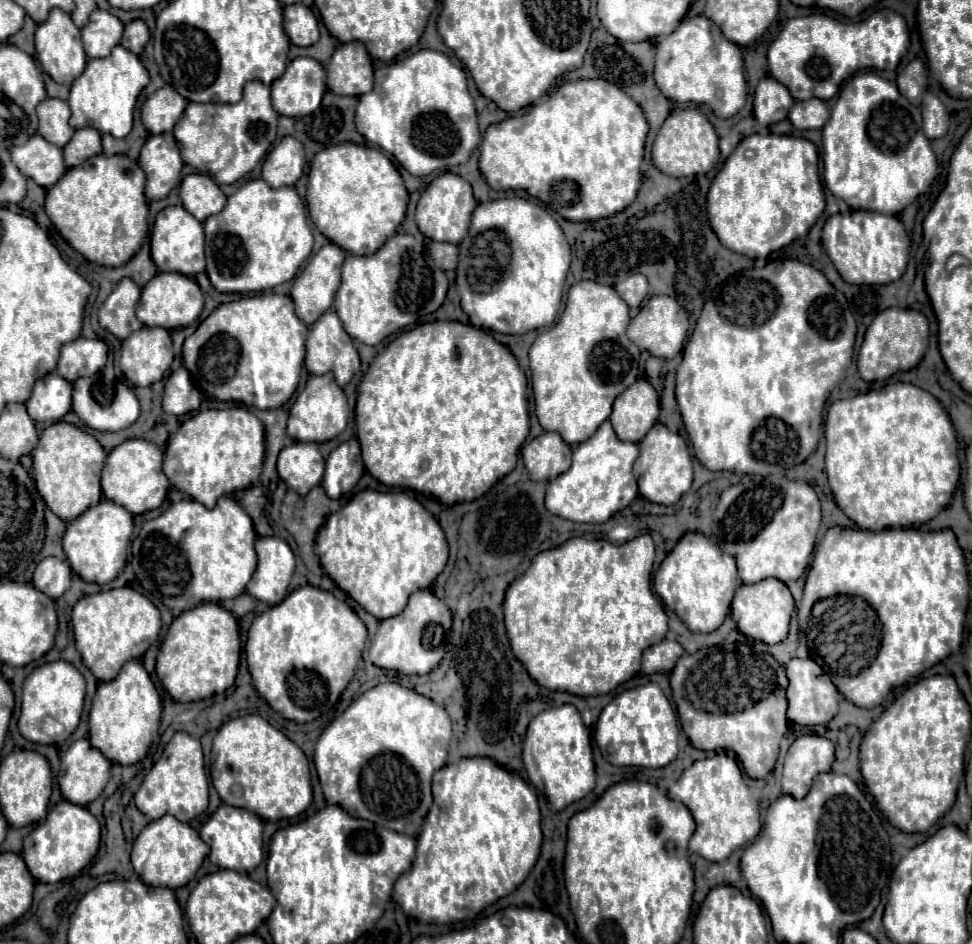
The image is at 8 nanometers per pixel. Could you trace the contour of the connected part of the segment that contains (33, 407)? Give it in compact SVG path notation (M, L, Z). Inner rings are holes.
M57 373L37 379L25 407L33 421L59 421L71 411L71 383Z

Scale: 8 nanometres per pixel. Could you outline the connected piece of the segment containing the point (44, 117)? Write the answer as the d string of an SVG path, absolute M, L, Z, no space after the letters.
M45 99L37 107L37 117L39 117L39 133L47 141L55 143L57 147L63 147L71 139L73 129L67 123L71 117L71 109L65 101Z

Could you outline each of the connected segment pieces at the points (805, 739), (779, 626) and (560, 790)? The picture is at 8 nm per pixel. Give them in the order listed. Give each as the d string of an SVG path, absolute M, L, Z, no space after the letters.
M801 735L787 751L783 767L783 793L803 799L809 793L817 773L829 771L833 757L833 741L819 735Z
M763 579L755 585L741 585L731 603L731 617L735 619L741 633L751 639L775 645L787 637L789 619L795 611L795 601L787 585L779 579Z
M573 705L541 711L529 723L523 741L523 763L527 773L537 771L541 775L551 811L565 809L567 805L583 799L595 787L595 765L589 729L583 725L581 715Z

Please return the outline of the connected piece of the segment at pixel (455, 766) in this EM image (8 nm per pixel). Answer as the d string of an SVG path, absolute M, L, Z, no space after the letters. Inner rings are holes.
M465 757L435 771L433 807L417 837L413 865L397 879L393 899L401 905L405 915L423 923L441 925L469 919L525 881L539 857L542 842L541 815L534 788L489 757Z

